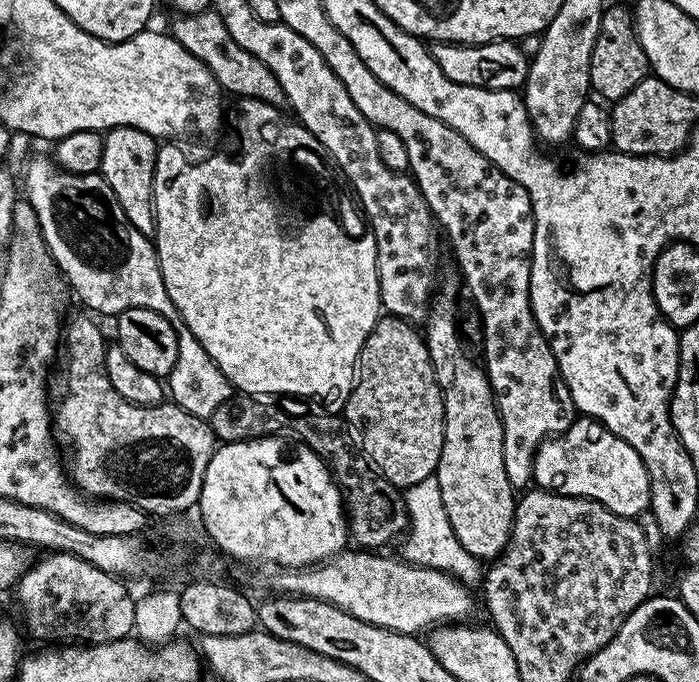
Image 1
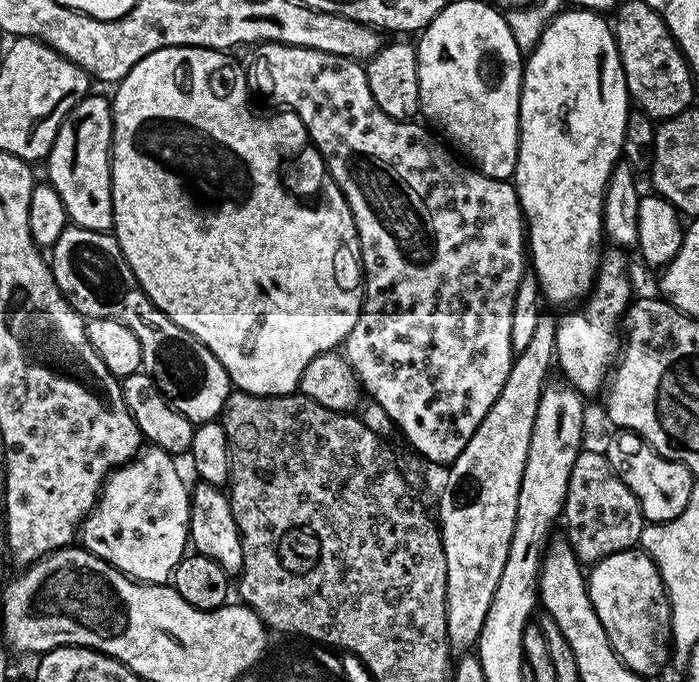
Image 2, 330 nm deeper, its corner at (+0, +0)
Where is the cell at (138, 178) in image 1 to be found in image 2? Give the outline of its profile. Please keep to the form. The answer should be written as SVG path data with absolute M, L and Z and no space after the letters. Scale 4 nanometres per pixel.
M89 94L73 106L54 138L54 146L48 151L47 164L47 183L52 184L54 190L58 190L58 198L62 198L62 206L66 210L69 221L77 228L112 232L114 228L114 206L112 205L112 106L107 95L104 97Z

